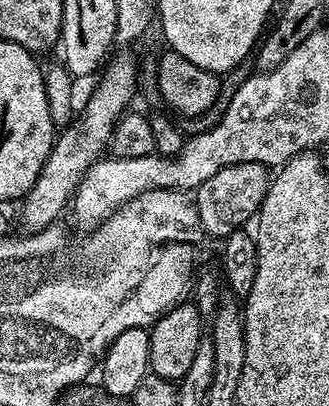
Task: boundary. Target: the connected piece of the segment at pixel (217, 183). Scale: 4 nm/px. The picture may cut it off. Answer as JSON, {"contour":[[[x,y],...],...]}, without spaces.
{"contour":[[[240,163],[219,169],[213,177],[207,177],[201,187],[195,191],[195,206],[201,222],[202,232],[218,237],[230,235],[232,231],[242,230],[245,222],[252,220],[261,210],[267,197],[267,189],[271,182],[270,168],[264,163]]]}

